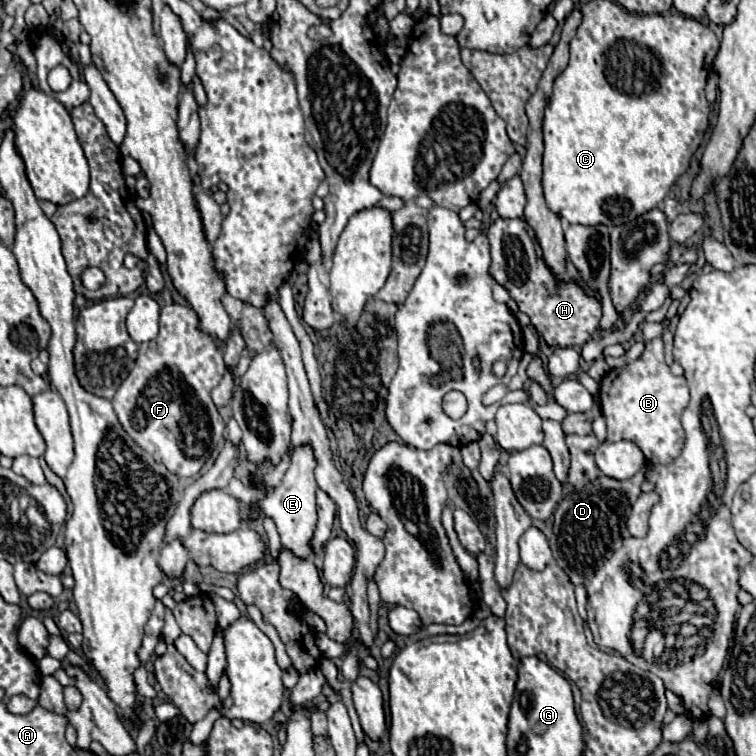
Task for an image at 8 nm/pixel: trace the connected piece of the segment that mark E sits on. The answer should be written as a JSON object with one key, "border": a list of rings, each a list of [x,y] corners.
{"border":[[[299,445],[293,449],[291,453],[291,465],[281,481],[281,485],[273,491],[273,493],[257,493],[253,487],[245,487],[239,479],[231,479],[229,483],[229,493],[235,495],[239,501],[243,503],[253,503],[255,507],[259,507],[265,515],[269,515],[275,525],[277,531],[281,535],[281,543],[283,547],[291,549],[297,557],[309,557],[309,539],[313,535],[313,527],[317,523],[317,513],[315,513],[315,489],[317,489],[317,481],[315,481],[315,471],[317,461],[315,461],[315,453],[311,445]]]}

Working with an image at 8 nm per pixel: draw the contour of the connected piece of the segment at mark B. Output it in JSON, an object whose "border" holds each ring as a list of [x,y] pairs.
{"border":[[[655,337],[645,345],[643,355],[633,361],[627,363],[621,369],[611,369],[603,379],[601,379],[601,389],[599,389],[599,401],[601,401],[601,413],[607,421],[607,441],[631,441],[635,443],[643,455],[647,457],[647,461],[651,465],[657,463],[671,463],[683,447],[685,441],[685,433],[681,427],[681,413],[689,403],[689,389],[687,389],[687,381],[685,377],[675,377],[669,371],[669,365],[665,363],[665,355],[663,355],[663,339]]]}

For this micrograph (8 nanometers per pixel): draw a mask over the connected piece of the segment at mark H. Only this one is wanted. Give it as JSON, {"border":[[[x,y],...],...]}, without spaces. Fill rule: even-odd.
{"border":[[[497,219],[493,225],[489,225],[489,229],[487,229],[487,237],[489,237],[489,245],[491,245],[491,259],[493,259],[491,269],[489,269],[491,277],[493,277],[499,285],[503,285],[503,287],[509,291],[509,295],[517,301],[519,309],[521,309],[521,311],[525,311],[525,313],[529,315],[531,325],[541,333],[541,337],[547,341],[547,345],[551,345],[551,347],[583,347],[587,341],[591,341],[591,339],[595,337],[595,333],[597,333],[597,329],[599,329],[599,319],[601,319],[601,303],[599,303],[595,297],[585,295],[585,293],[583,293],[583,289],[581,289],[579,285],[575,285],[575,283],[561,283],[561,285],[557,285],[557,281],[553,279],[553,275],[551,275],[549,267],[545,267],[543,259],[537,255],[537,251],[535,251],[535,243],[533,243],[533,239],[529,237],[527,223],[525,223],[523,219]]]}

